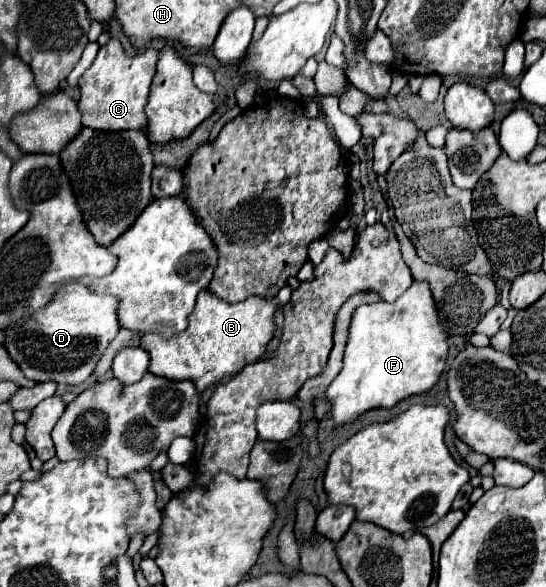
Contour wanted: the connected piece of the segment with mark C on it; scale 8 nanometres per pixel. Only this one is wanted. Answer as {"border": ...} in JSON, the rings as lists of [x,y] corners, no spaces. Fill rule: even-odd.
{"border":[[[111,38],[105,46],[99,48],[99,54],[93,66],[81,76],[79,90],[81,100],[79,108],[83,112],[83,124],[93,130],[147,130],[147,96],[149,86],[155,76],[155,66],[159,60],[159,52],[155,48],[147,48],[135,56],[129,56],[117,38]]]}

